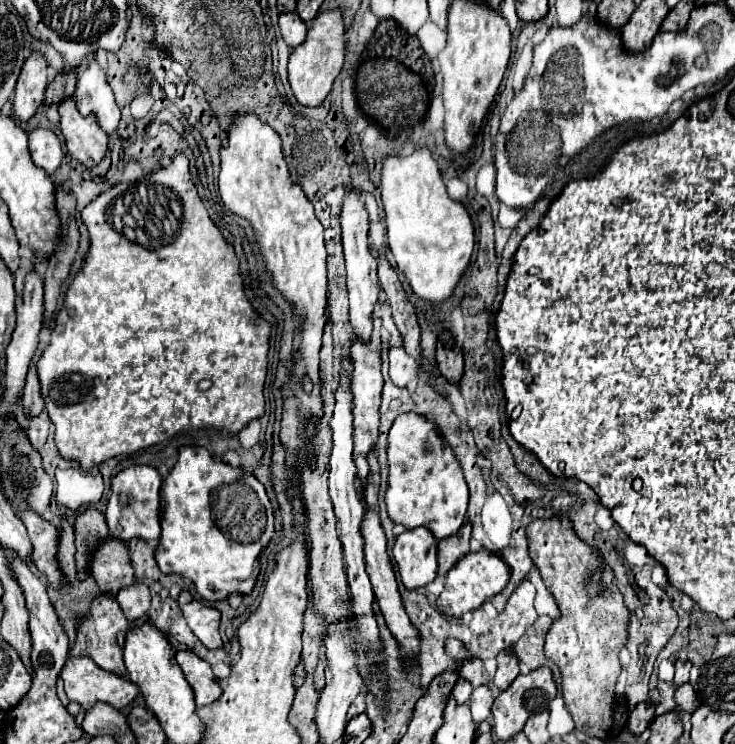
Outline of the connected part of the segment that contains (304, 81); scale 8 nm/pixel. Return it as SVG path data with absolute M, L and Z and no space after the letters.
M324 11L318 13L314 19L312 29L308 29L306 41L296 47L290 55L288 61L288 75L290 75L290 87L298 99L300 105L316 107L320 105L326 95L332 89L334 79L338 77L342 63L344 63L344 53L346 53L346 43L344 43L344 21L342 15L334 11Z

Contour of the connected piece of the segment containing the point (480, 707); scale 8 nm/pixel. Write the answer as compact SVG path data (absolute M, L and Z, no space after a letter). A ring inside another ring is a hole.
M482 685L476 687L472 697L470 697L470 711L472 711L472 719L474 723L482 723L488 715L490 715L490 707L492 707L492 695L490 695L490 687Z

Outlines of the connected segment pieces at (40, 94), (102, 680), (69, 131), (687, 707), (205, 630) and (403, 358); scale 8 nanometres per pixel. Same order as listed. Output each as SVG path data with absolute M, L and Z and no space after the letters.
M32 51L16 83L16 97L14 97L12 109L18 121L28 121L36 113L38 105L44 101L44 91L48 85L46 69L48 69L48 63L44 55L38 51Z
M86 656L70 657L66 661L66 665L62 667L60 677L64 681L68 699L80 703L84 707L84 711L90 711L94 707L94 703L98 703L98 701L104 701L115 709L121 710L129 705L139 693L138 686L132 681L114 673L106 673L104 669L94 665L94 661L90 657Z
M72 97L60 101L60 131L66 141L66 149L82 165L94 167L108 151L108 135L102 133L96 117L90 113L82 117Z
M684 683L676 689L676 703L678 703L680 709L684 709L688 713L694 713L694 709L698 707L698 699L696 699L696 693L694 693L690 683Z
M182 591L178 597L180 609L184 619L188 621L192 633L208 647L208 649L218 649L222 647L222 639L218 633L220 627L220 611L202 605L196 601L188 591Z
M390 347L390 379L398 387L406 387L408 381L418 377L418 363L408 357L402 347Z

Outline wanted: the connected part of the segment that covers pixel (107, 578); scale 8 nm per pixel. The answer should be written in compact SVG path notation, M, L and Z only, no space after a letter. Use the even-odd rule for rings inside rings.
M118 539L96 545L96 551L92 553L90 573L96 579L100 591L112 597L116 597L122 587L134 583L134 569L128 549Z

